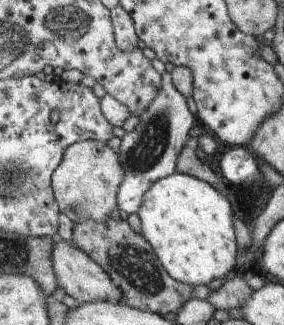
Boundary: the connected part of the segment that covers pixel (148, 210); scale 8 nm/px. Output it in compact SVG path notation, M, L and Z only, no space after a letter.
M177 171L163 179L158 179L143 195L138 216L141 220L142 236L154 249L161 265L173 279L196 287L209 285L216 279L226 280L233 276L238 254L235 227L233 227L236 214L227 195L213 189L209 183Z

